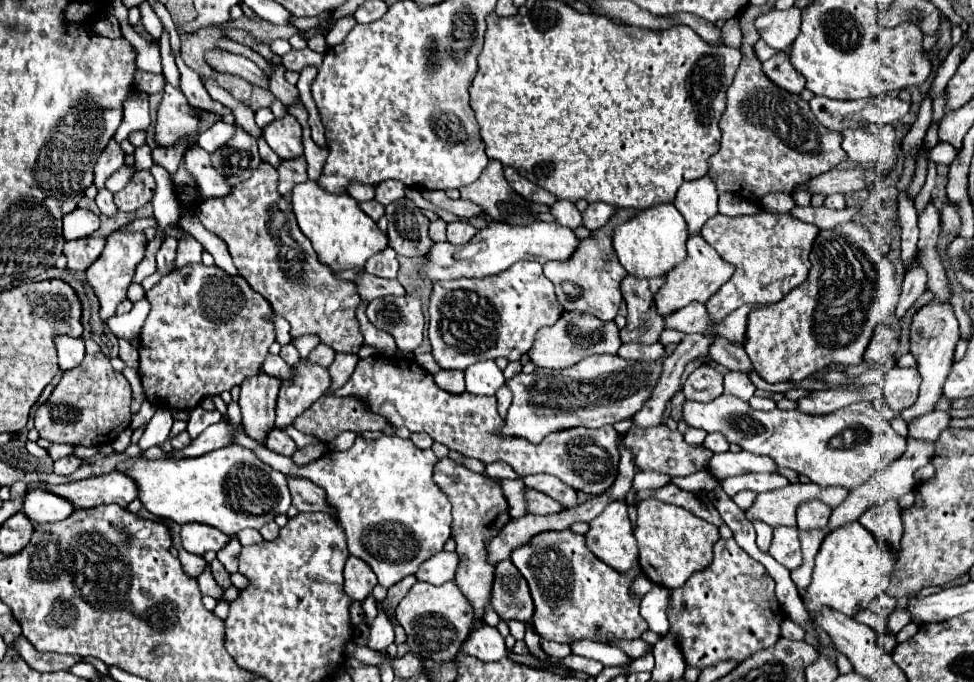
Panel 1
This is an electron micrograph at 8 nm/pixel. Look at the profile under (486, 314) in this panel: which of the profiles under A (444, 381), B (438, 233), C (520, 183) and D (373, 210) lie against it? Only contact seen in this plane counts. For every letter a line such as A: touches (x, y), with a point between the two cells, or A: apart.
A: touches (452, 369)
B: apart
C: apart
D: apart

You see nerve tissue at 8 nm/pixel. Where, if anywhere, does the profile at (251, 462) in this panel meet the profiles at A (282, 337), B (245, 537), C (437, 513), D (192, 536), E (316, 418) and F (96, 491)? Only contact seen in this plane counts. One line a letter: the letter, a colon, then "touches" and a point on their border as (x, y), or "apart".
A: apart
B: touches (246, 528)
C: touches (268, 464)
D: touches (208, 524)
E: apart
F: touches (134, 483)

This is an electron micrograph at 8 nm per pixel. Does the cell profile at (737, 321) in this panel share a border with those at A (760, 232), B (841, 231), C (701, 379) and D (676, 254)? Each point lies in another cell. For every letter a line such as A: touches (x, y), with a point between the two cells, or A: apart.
A: touches (730, 312)
B: touches (745, 326)
C: apart
D: apart

